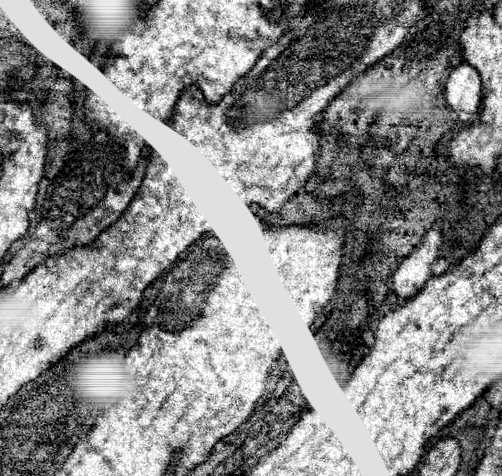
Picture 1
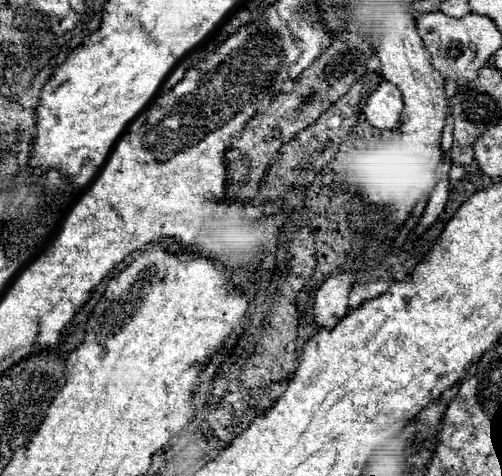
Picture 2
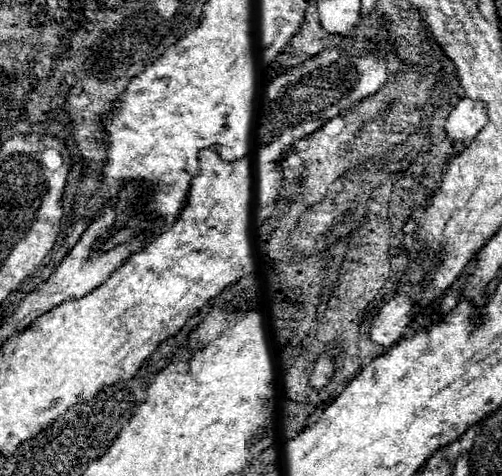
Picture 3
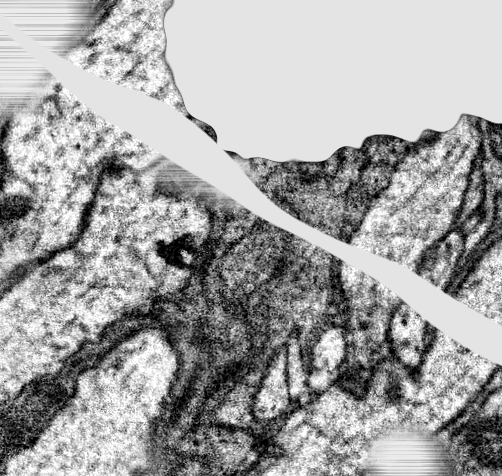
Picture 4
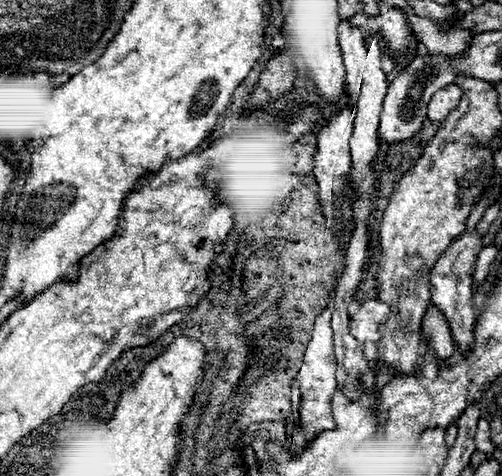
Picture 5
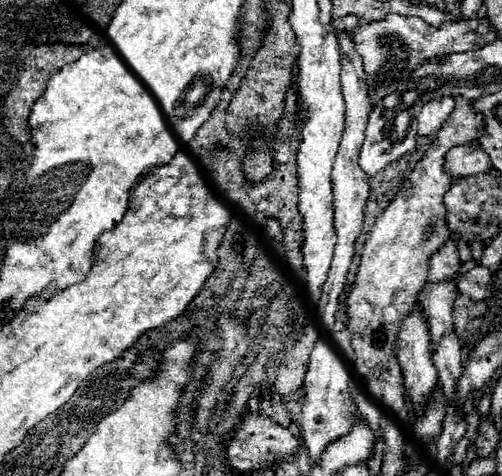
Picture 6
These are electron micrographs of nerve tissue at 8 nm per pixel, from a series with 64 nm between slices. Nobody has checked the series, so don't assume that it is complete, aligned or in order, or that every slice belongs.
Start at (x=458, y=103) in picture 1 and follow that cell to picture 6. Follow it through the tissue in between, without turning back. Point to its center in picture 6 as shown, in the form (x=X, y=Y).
(x=435, y=114)

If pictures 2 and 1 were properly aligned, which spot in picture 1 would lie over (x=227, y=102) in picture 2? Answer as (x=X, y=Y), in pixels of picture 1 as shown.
(x=299, y=84)

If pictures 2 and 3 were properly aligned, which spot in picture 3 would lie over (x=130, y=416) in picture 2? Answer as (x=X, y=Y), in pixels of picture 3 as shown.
(x=209, y=439)

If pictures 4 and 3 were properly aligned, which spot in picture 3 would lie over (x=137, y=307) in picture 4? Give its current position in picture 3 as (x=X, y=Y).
(x=226, y=305)

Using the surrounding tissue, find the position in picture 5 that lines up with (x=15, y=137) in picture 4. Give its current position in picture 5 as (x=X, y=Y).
(x=50, y=133)

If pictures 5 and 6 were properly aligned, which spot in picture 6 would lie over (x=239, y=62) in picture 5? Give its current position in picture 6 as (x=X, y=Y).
(x=232, y=58)

